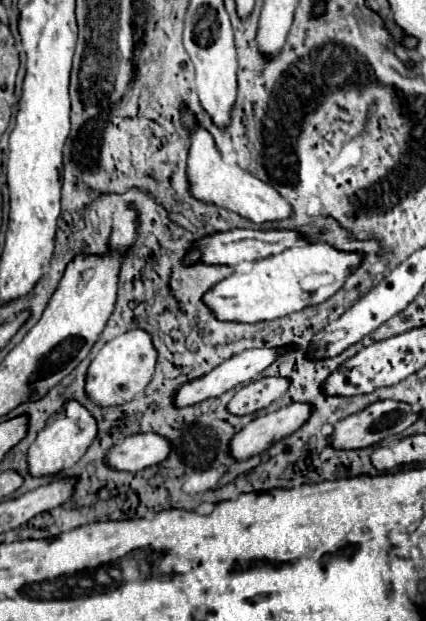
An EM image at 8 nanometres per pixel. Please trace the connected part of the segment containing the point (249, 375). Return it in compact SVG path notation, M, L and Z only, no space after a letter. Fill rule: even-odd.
M263 348L263 350L245 350L245 352L239 352L239 354L231 356L229 360L225 360L223 364L219 364L217 368L213 368L211 372L207 372L205 376L195 378L195 380L183 384L183 386L175 392L173 404L179 406L179 408L193 406L193 404L203 402L203 400L207 400L207 398L221 396L223 392L227 392L227 390L231 390L231 388L237 388L239 384L251 382L251 380L255 380L271 362L275 362L277 356L279 356L283 350L285 350L285 348Z

